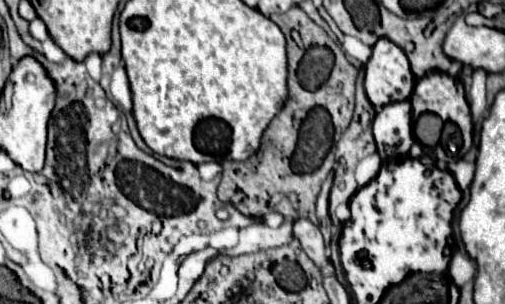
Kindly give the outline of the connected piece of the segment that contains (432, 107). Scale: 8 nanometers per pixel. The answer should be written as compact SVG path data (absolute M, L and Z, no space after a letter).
M430 73L422 79L416 81L414 85L414 91L410 95L410 103L412 103L412 115L418 117L426 111L430 113L436 113L442 117L442 121L452 121L460 127L462 133L462 147L459 149L459 157L464 156L472 147L472 115L470 115L470 107L468 107L468 101L466 101L466 93L464 93L464 85L458 77L450 77L446 73Z

